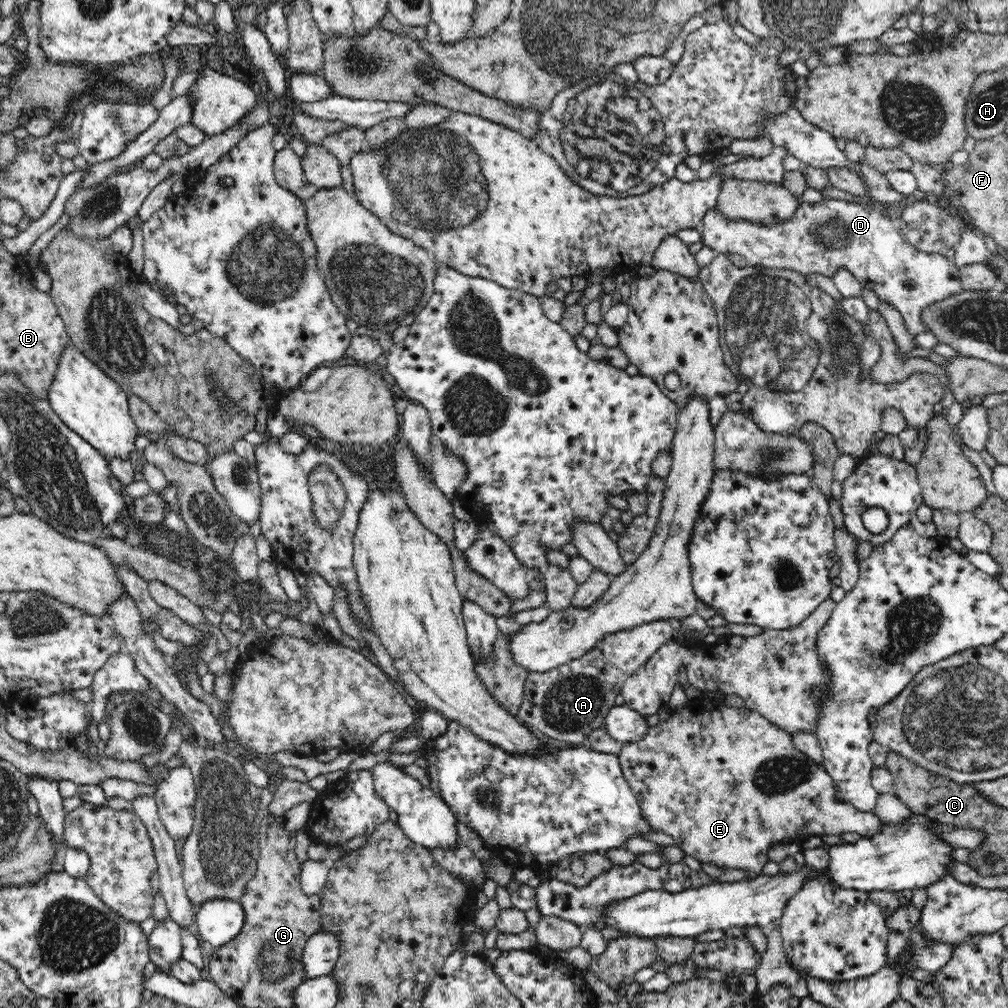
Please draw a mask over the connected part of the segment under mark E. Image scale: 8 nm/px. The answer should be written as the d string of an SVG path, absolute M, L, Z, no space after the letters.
M688 702L685 707L676 710L667 721L659 722L656 726L650 727L648 732L635 743L625 743L622 745L619 756L622 771L631 789L634 791L638 799L642 814L654 831L664 832L674 838L678 847L685 854L689 854L700 862L713 862L722 868L744 868L748 870L749 878L763 874L763 866L768 862L768 850L776 844L776 842L784 842L784 840L793 840L796 836L801 836L802 832L805 837L810 835L822 834L842 834L842 832L855 832L861 837L874 836L878 834L884 824L879 816L875 813L860 813L855 806L847 803L840 798L834 779L828 775L828 772L822 765L818 765L811 758L808 758L804 752L798 750L793 743L791 734L782 730L779 726L772 724L766 720L758 711L752 710L746 706L735 708L727 706L722 702Z

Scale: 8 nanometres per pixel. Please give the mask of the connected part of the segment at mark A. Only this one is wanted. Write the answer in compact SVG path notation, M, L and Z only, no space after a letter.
M660 620L660 622L652 622L634 628L634 630L612 634L612 636L604 638L589 653L579 659L558 666L558 668L546 672L530 671L523 690L524 698L523 704L519 708L519 718L534 726L534 728L538 728L540 732L550 736L550 738L556 738L556 740L572 745L586 743L587 736L590 736L594 729L605 728L606 715L616 705L614 700L616 700L618 694L621 694L621 688L626 679L634 674L662 644L675 636L669 622Z

